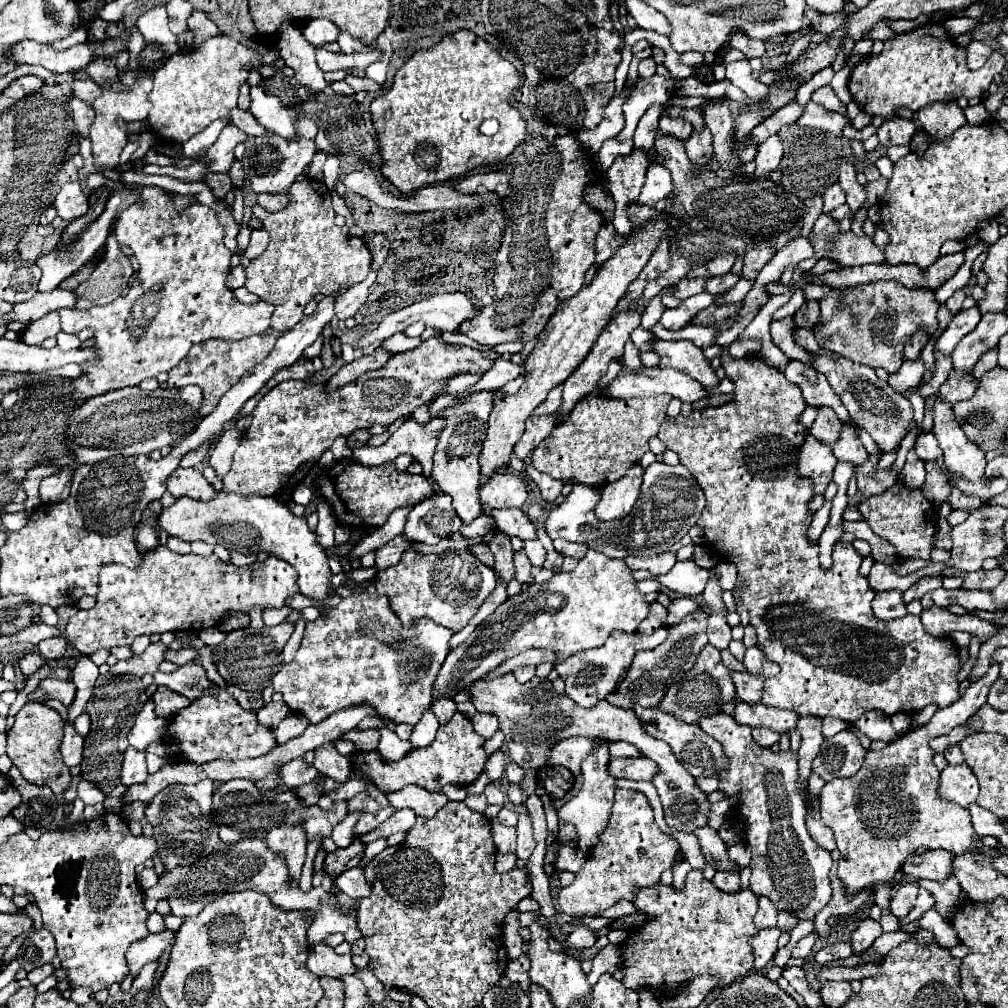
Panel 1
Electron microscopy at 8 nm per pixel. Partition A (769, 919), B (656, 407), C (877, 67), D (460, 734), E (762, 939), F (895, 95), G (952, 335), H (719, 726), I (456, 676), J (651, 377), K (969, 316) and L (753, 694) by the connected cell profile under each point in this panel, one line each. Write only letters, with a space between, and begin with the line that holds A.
A
B
C F
D
E
G K
H
I
J
L

